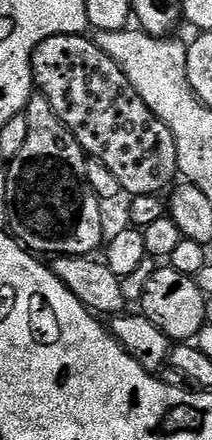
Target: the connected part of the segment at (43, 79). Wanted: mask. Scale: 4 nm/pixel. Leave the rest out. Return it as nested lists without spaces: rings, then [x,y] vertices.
[[[57,34],[45,38],[30,57],[33,85],[37,93],[48,100],[52,112],[56,112],[58,119],[74,133],[87,155],[103,162],[112,172],[112,176],[120,180],[127,195],[161,195],[164,191],[162,189],[166,185],[169,187],[179,177],[176,140],[151,106],[140,100],[121,66],[102,51],[101,45],[95,39],[93,42],[86,37],[82,34]]]

